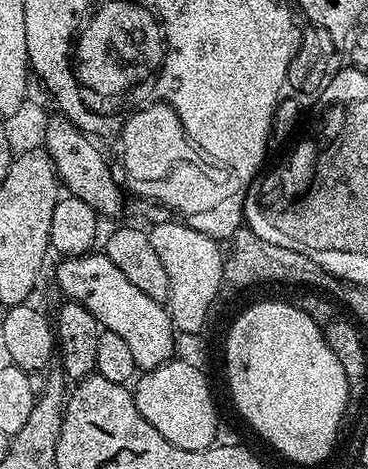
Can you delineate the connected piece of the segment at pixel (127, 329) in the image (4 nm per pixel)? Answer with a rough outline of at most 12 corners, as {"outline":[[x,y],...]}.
{"outline":[[103,252],[68,256],[63,297],[129,346],[137,371],[173,357],[165,303]]}

